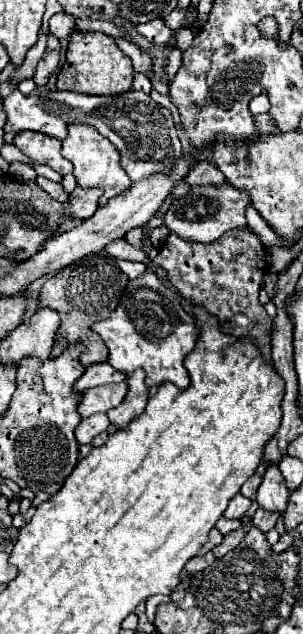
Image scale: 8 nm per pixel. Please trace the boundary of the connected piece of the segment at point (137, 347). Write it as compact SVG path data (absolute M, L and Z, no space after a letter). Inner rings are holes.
M153 272L141 274L137 280L127 284L125 294L119 300L115 312L93 326L93 330L103 338L109 348L109 364L127 374L133 374L135 368L143 368L147 372L147 386L161 386L163 382L171 382L177 388L189 388L189 374L183 366L185 356L195 348L197 328L195 318L179 300L179 294L163 280L159 280Z

